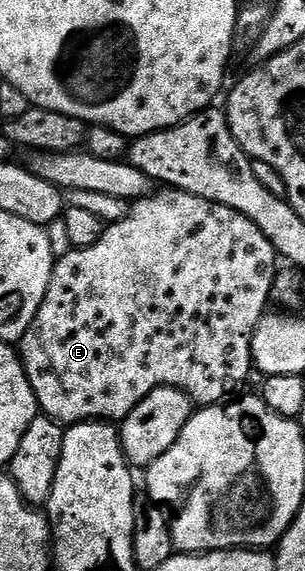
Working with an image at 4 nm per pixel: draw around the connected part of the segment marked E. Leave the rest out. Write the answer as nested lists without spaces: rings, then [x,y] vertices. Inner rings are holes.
[[[162,188],[159,191],[159,194],[157,191],[150,193],[147,198],[139,198],[127,209],[119,222],[109,223],[103,229],[100,240],[92,244],[92,248],[67,249],[67,254],[63,258],[61,255],[55,261],[44,304],[40,304],[28,332],[24,332],[20,343],[20,357],[22,367],[32,384],[32,392],[38,401],[38,409],[52,421],[61,422],[63,427],[75,426],[77,422],[121,423],[122,419],[128,416],[128,412],[132,412],[132,408],[136,408],[136,404],[140,404],[140,400],[148,396],[148,392],[161,386],[183,390],[195,407],[216,406],[237,395],[243,389],[241,386],[250,378],[253,334],[263,315],[267,313],[266,305],[271,305],[270,293],[274,275],[280,266],[279,256],[272,248],[268,236],[264,236],[264,232],[260,232],[260,228],[256,228],[256,224],[252,224],[248,216],[236,212],[236,208],[228,208],[224,204],[192,196],[183,190]]]

